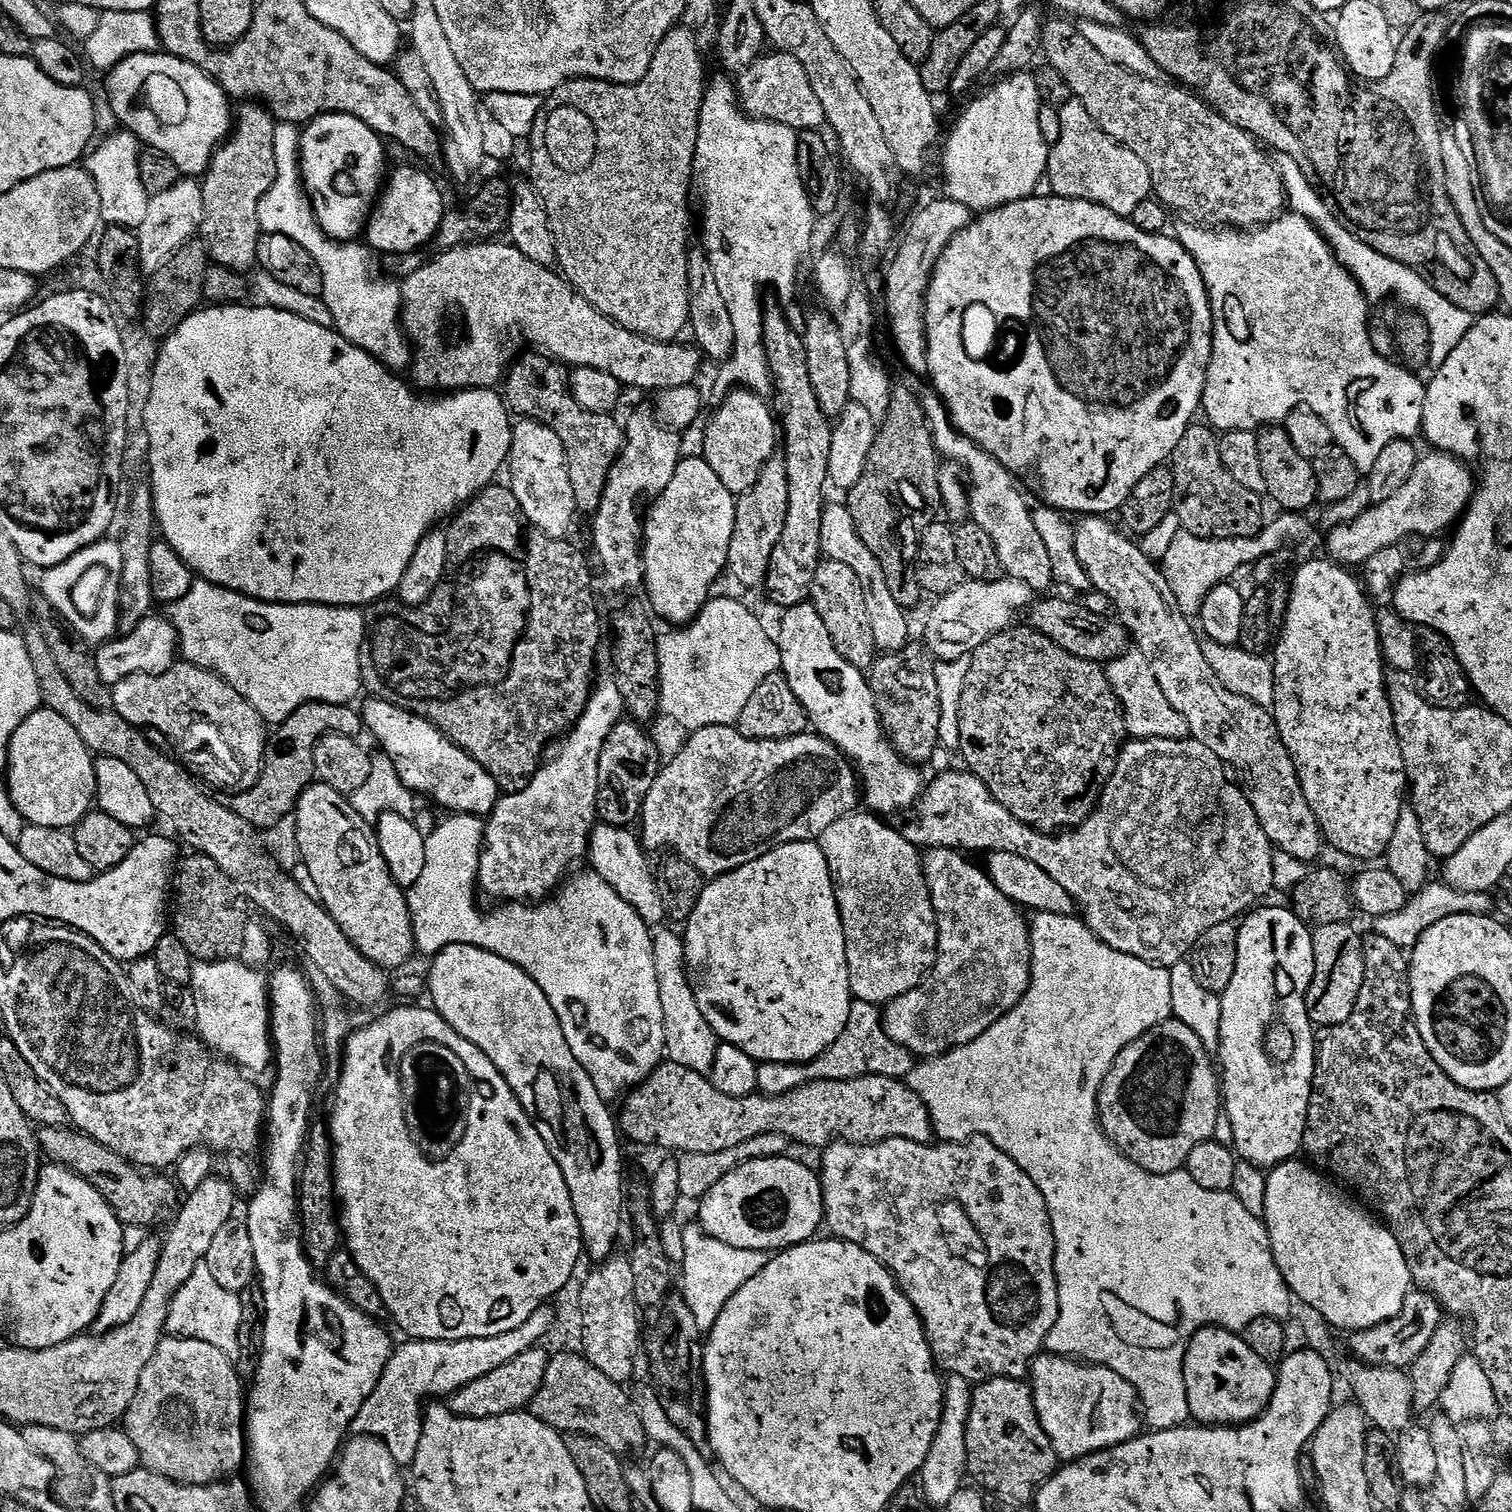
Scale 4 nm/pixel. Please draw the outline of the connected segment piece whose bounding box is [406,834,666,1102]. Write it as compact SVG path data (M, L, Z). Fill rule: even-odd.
M437 834L427 837L426 867L422 869L418 882L414 882L414 886L407 889L406 892L412 929L416 939L416 952L419 955L424 955L425 958L431 958L446 946L469 944L470 946L478 946L482 950L490 950L490 954L498 954L502 958L514 962L514 966L526 970L526 974L530 974L530 978L534 978L534 982L538 982L538 986L542 986L542 994L546 994L546 998L550 998L550 1006L554 1006L554 1014L558 1014L562 1034L566 1034L566 1042L570 1046L574 1058L578 1058L578 1062L592 1075L594 1086L598 1086L602 1098L609 1102L619 1101L625 1093L641 1084L666 1056L664 1050L666 1026L662 1018L662 998L658 994L658 974L654 974L654 946L652 945L650 925L642 922L642 918L638 918L634 906L630 906L630 902L622 902L622 898L618 898L618 894L614 894L612 887L597 872L591 870L577 871L571 878L565 879L555 895L547 902L504 902L496 906L493 912L480 912L479 906L476 905L476 896L478 897L480 851L482 849L484 849L484 837L480 834L476 834L476 836L443 836L443 834Z

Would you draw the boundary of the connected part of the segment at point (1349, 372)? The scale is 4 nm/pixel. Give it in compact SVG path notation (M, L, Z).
M1289 211L1281 214L1277 220L1264 225L1263 228L1241 230L1239 228L1225 228L1220 226L1201 226L1195 222L1185 223L1185 228L1178 233L1180 245L1189 252L1202 274L1208 287L1208 297L1212 303L1212 361L1208 367L1208 377L1204 387L1203 415L1207 423L1217 433L1237 432L1246 430L1256 432L1265 426L1276 426L1287 420L1296 408L1307 408L1309 412L1318 414L1326 426L1330 426L1335 447L1345 452L1362 470L1371 470L1378 456L1390 442L1395 440L1412 440L1421 435L1424 427L1424 407L1426 406L1426 384L1419 380L1415 371L1409 370L1403 363L1391 364L1382 353L1376 349L1372 341L1372 332L1368 329L1368 307L1370 301L1360 289L1360 284L1350 273L1340 265L1340 260L1332 250L1332 245L1325 240L1319 228L1311 224L1304 216Z

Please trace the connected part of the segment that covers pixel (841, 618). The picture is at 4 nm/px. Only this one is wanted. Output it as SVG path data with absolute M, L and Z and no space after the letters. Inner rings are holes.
M825 559L814 574L810 603L818 610L818 614L822 614L822 622L826 622L826 630L830 630L830 638L834 638L834 646L838 646L838 654L842 654L842 658L846 658L850 666L861 670L871 669L876 661L878 649L874 642L874 626L870 626L870 613L866 611L866 590L862 590L862 582L858 574L854 574L854 570L850 570L850 566L845 566L842 562Z

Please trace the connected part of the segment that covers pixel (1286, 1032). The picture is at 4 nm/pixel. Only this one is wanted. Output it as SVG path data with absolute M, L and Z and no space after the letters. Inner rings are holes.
M1257 907L1243 917L1238 934L1238 966L1234 970L1234 979L1220 996L1222 1006L1222 1026L1220 1027L1220 1051L1218 1064L1222 1069L1222 1108L1226 1113L1226 1124L1232 1127L1232 1140L1240 1160L1249 1160L1259 1168L1271 1170L1278 1164L1293 1159L1301 1151L1304 1142L1304 1131L1308 1125L1308 1107L1312 1097L1312 1079L1316 1077L1316 1038L1314 1025L1308 1013L1308 991L1314 978L1314 942L1313 929L1304 924L1292 911L1291 907L1264 908Z

